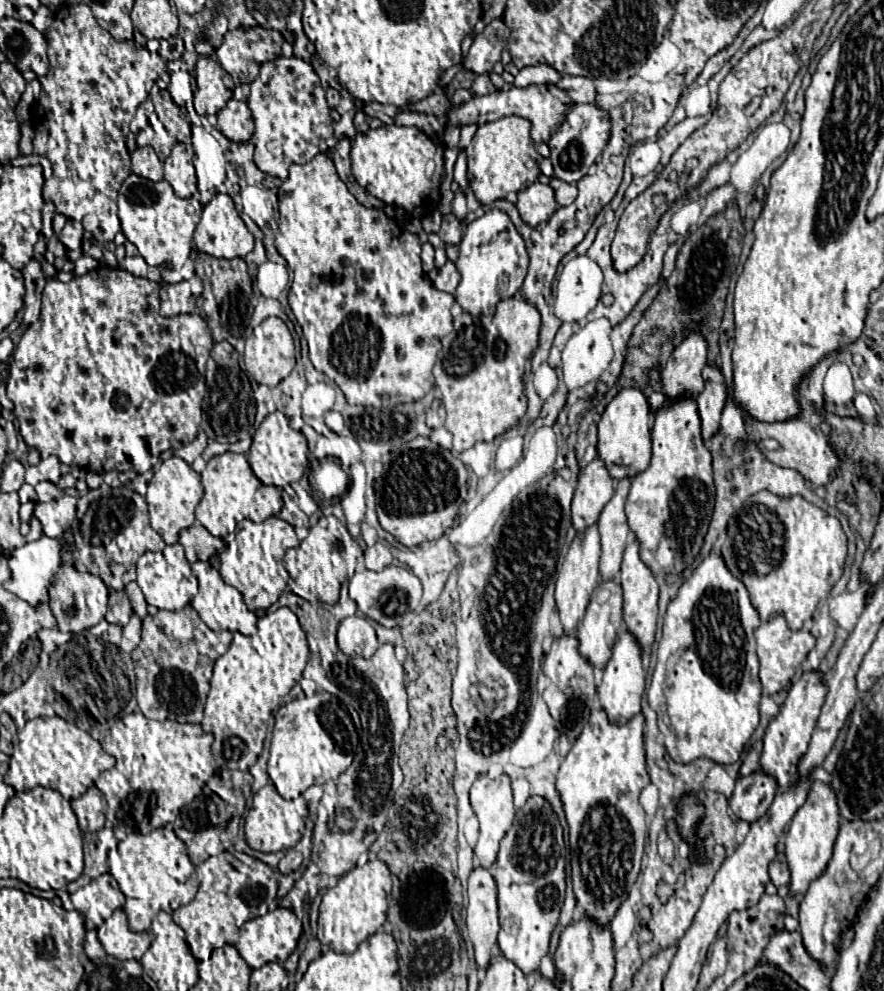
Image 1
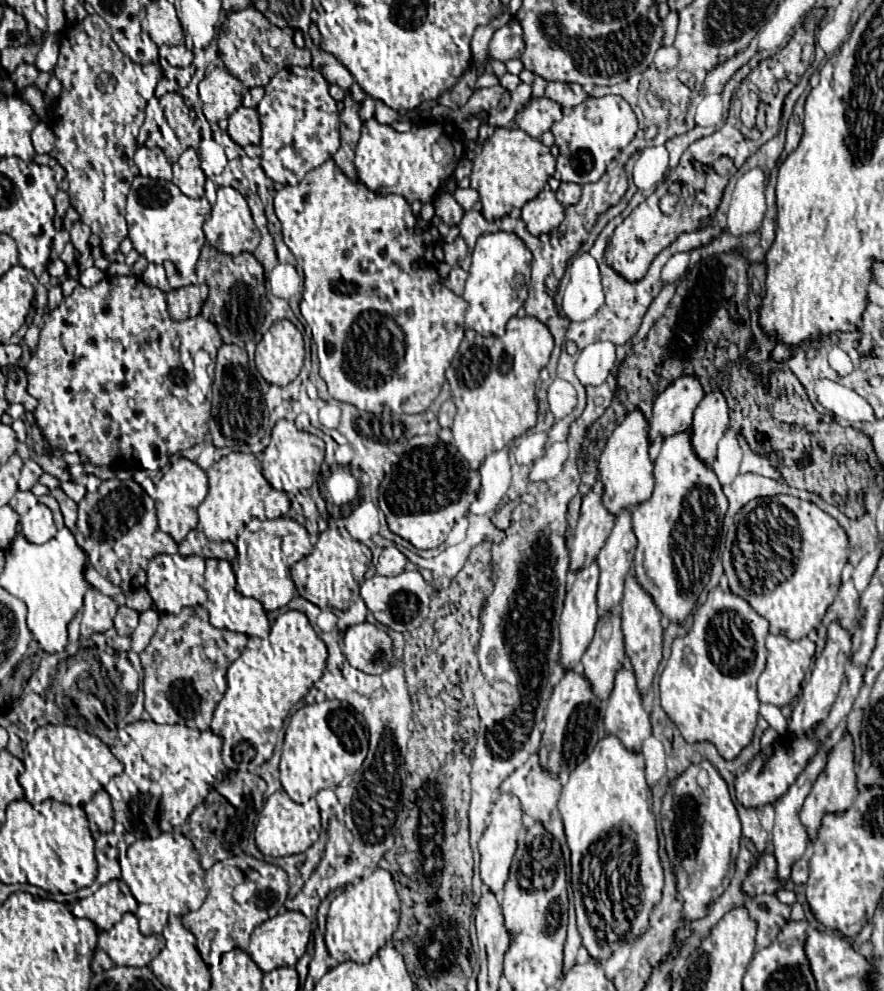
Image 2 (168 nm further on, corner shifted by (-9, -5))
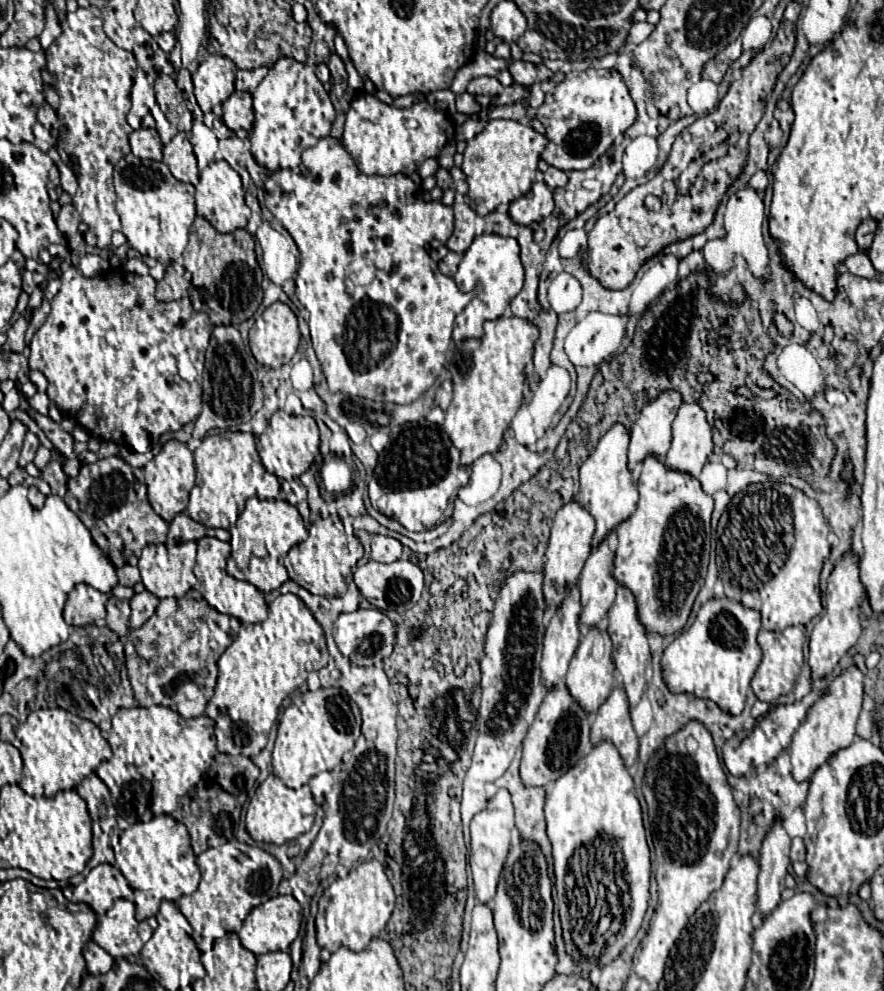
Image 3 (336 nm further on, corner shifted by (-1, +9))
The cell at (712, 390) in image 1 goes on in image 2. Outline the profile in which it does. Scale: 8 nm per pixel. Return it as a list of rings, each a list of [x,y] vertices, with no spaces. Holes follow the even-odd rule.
[[[710,392],[694,410],[694,422],[690,428],[690,442],[694,454],[712,466],[716,458],[716,446],[728,430],[728,406],[720,392]]]

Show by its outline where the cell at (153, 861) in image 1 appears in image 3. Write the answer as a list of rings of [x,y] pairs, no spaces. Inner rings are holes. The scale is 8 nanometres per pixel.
[[[156,816],[150,822],[136,822],[120,834],[120,846],[112,846],[116,863],[124,878],[134,890],[136,918],[146,920],[156,916],[160,908],[160,898],[178,900],[184,894],[192,894],[200,882],[200,870],[196,866],[196,856],[190,846],[188,830],[182,822],[172,816]],[[122,847],[122,848],[121,848]],[[120,853],[122,856],[118,856]],[[150,892],[150,894],[148,894]],[[160,896],[160,898],[158,898]]]

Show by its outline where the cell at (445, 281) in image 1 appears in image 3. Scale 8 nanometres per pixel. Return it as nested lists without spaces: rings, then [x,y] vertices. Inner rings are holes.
[[[448,252],[446,256],[444,256],[444,260],[440,260],[438,262],[438,268],[440,268],[440,272],[444,274],[444,276],[454,276],[454,272],[456,272],[456,268],[458,268],[458,262],[460,262],[460,254],[456,254],[456,252]]]

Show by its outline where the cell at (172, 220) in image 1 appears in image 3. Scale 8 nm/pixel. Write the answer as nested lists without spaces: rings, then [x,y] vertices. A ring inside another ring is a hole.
[[[132,154],[114,166],[114,186],[116,212],[128,244],[142,256],[152,256],[164,266],[176,262],[188,244],[188,232],[196,218],[194,186],[176,180],[164,162],[144,162]]]

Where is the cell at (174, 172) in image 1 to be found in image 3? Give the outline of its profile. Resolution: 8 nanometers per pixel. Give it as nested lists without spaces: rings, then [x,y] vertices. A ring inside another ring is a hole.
[[[186,132],[176,134],[172,142],[164,146],[162,162],[170,168],[172,176],[178,178],[180,182],[190,182],[194,186],[198,184],[197,160]]]

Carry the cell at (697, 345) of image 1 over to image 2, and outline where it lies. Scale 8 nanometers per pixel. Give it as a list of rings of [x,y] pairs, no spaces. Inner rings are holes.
[[[682,376],[680,380],[670,384],[654,400],[648,440],[654,442],[658,436],[668,438],[688,430],[692,426],[692,414],[702,398],[704,390],[694,376]]]

